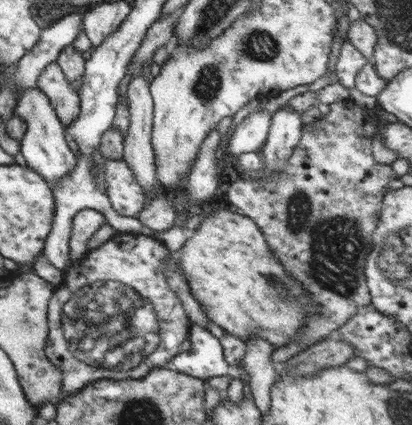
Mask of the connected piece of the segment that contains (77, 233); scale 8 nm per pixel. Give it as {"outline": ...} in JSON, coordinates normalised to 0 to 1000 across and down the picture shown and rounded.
{"outline":[[[223,492],[192,494],[175,515],[172,560],[167,562],[167,598],[175,616],[201,609],[216,593],[216,560],[240,541],[250,527],[260,527],[250,504]]]}

